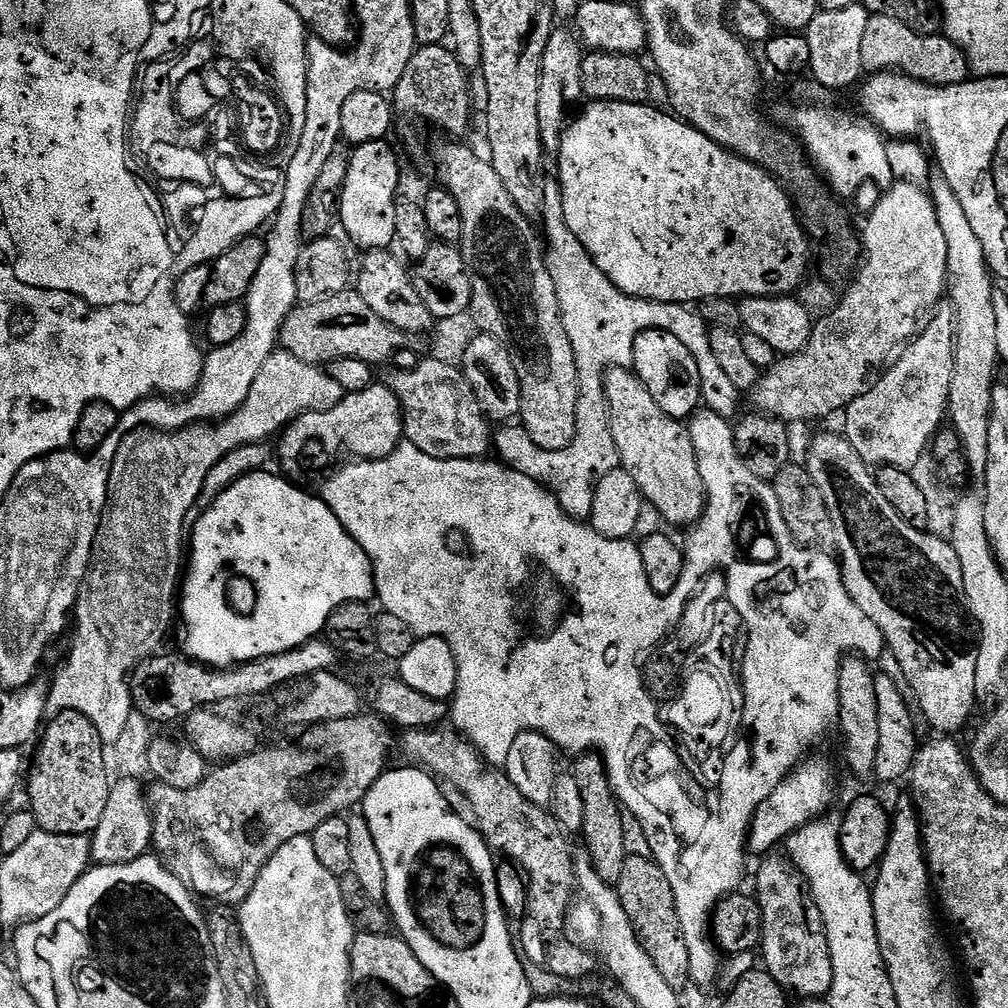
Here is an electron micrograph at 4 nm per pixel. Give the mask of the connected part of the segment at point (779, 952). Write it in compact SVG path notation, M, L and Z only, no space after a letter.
M769 854L759 861L760 869L756 872L756 892L754 899L760 906L762 918L762 930L760 931L760 943L758 952L764 955L763 971L783 986L784 991L796 998L824 998L833 991L838 980L838 969L834 966L828 935L822 914L814 902L808 882L804 875L797 872L795 864L787 855Z

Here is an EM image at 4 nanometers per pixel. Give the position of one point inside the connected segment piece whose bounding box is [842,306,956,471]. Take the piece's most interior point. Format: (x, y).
(893, 423)

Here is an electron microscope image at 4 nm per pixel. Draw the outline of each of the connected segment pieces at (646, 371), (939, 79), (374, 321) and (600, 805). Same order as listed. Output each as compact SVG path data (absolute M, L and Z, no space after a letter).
M648 328L640 332L634 342L634 358L631 362L637 376L654 394L654 402L662 406L662 410L675 420L687 421L701 407L702 381L696 356L690 354L688 345L681 342L673 332L659 328Z
M869 15L862 37L862 69L868 74L900 72L903 76L921 80L923 84L935 84L937 88L961 84L970 76L964 52L947 36L923 36L910 30L910 26L902 26L902 22L897 22L895 18L874 15Z
M355 290L334 294L326 302L300 304L288 315L280 331L283 351L292 352L302 362L326 366L338 358L356 356L362 362L379 366L395 354L396 348L404 348L410 343L407 332L398 332L394 326L382 322Z
M580 754L575 757L576 765L570 768L570 775L578 782L578 790L582 790L582 806L586 813L582 837L588 845L595 865L600 875L611 885L616 885L622 878L622 866L629 856L622 826L622 805L616 799L616 792L608 781L608 771L604 760L598 754Z

